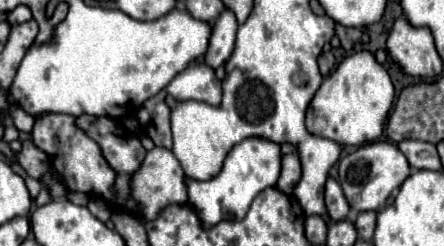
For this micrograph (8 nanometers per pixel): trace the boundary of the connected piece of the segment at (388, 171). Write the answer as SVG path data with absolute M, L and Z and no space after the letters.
M372 142L360 146L356 152L346 154L338 166L338 182L342 192L356 212L378 210L390 196L394 188L398 188L410 176L410 164L404 154L392 142Z

